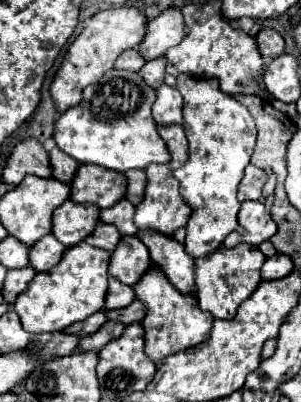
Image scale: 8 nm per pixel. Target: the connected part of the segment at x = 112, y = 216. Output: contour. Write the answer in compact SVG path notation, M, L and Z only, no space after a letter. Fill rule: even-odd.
M121 200L115 206L101 210L101 222L113 224L113 226L117 226L117 230L121 230L121 234L131 234L131 236L137 234L133 216L135 216L135 206L127 200Z

